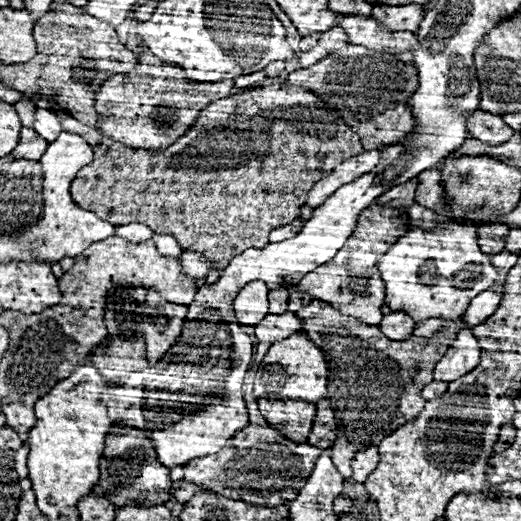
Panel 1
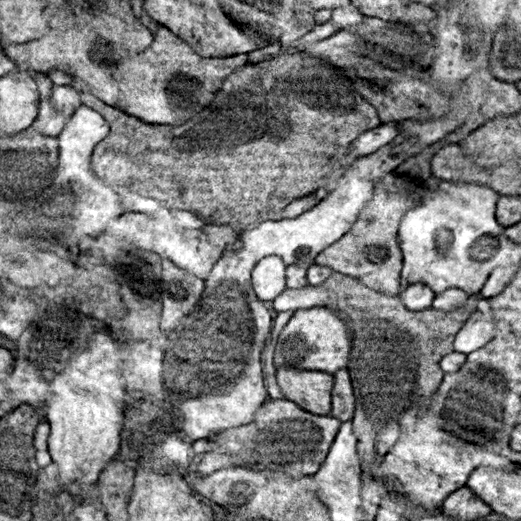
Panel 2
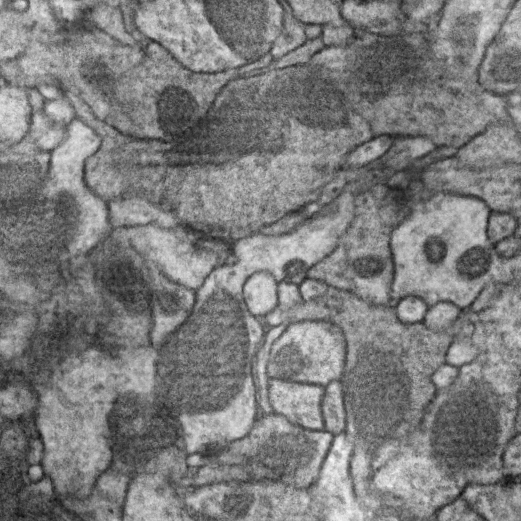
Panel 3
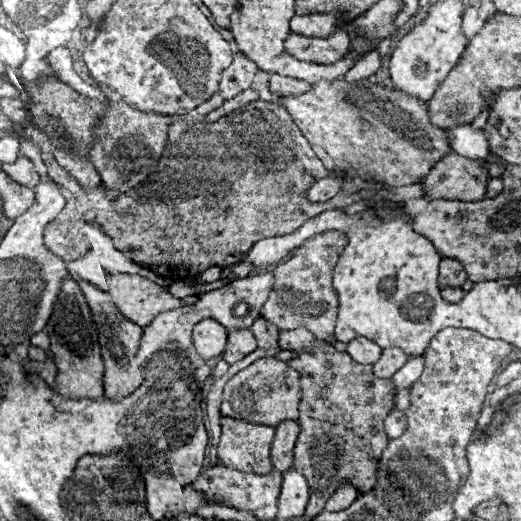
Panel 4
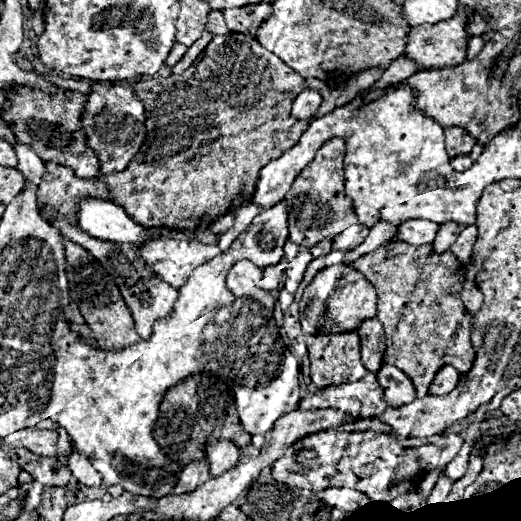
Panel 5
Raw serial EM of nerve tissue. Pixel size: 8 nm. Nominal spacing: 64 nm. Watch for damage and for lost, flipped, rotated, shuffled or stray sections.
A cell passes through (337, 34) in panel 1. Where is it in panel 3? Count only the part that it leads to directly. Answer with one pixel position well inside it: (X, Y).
(331, 36)

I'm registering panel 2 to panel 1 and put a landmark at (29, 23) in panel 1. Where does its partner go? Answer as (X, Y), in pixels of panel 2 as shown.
(43, 0)

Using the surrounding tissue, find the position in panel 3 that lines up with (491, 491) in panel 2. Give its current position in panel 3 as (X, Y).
(484, 504)

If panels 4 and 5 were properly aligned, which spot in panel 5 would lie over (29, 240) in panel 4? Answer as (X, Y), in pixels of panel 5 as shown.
(27, 221)

